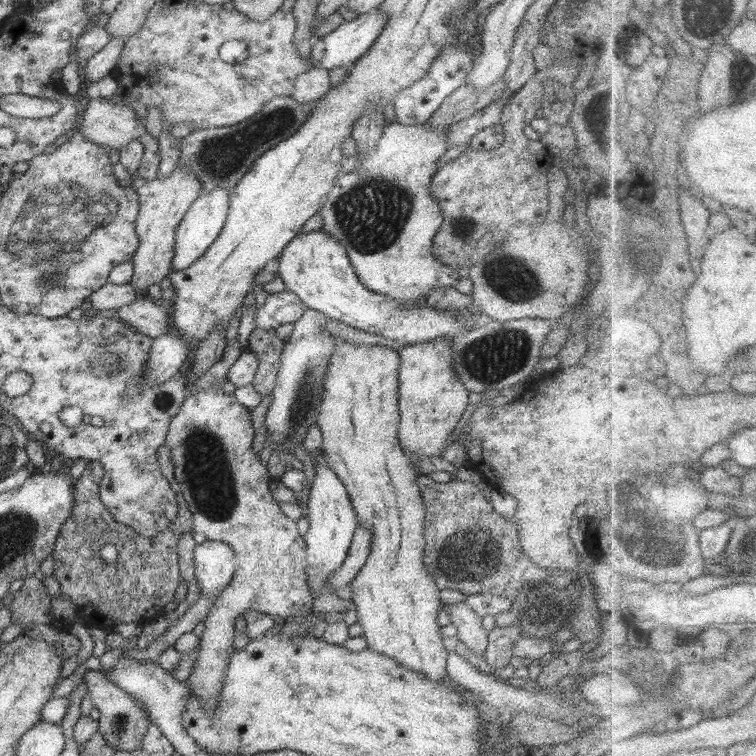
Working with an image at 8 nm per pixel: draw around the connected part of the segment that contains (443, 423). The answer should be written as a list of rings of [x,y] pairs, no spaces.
[[[440,338],[412,346],[399,347],[398,410],[400,413],[398,436],[411,465],[414,457],[441,456],[448,448],[448,439],[468,406],[469,390],[452,368],[453,340]]]

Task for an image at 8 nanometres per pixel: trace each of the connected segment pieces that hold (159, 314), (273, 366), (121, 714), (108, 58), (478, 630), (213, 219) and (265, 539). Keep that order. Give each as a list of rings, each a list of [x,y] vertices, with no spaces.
[[[169,278],[159,283],[163,297],[155,300],[150,297],[140,297],[128,306],[116,309],[118,316],[126,325],[130,325],[136,333],[148,336],[153,340],[171,332],[170,304],[174,294],[174,285]]]
[[[255,329],[249,339],[249,350],[258,357],[258,366],[252,386],[262,397],[273,392],[280,366],[281,352],[286,341],[272,330]]]
[[[88,670],[84,674],[84,680],[86,680],[93,706],[100,711],[100,717],[97,720],[99,731],[107,742],[107,746],[113,750],[123,750],[124,752],[134,752],[141,748],[141,742],[147,733],[150,721],[149,716],[143,711],[143,705],[116,684],[104,680],[102,671]]]
[[[112,38],[101,52],[96,52],[83,64],[79,74],[80,78],[94,83],[108,75],[112,75],[116,65],[119,64],[120,56],[124,51],[124,43],[127,40],[128,38]]]
[[[447,604],[448,614],[452,625],[457,628],[458,638],[478,655],[483,656],[489,639],[488,630],[482,627],[482,618],[478,617],[470,608],[459,604]]]
[[[218,188],[210,191],[210,195],[201,194],[187,210],[175,232],[174,256],[171,260],[172,271],[181,271],[192,266],[220,236],[224,226],[228,207],[230,204],[230,191]]]
[[[201,389],[186,397],[178,414],[169,424],[166,445],[172,451],[175,466],[177,491],[185,498],[192,514],[194,532],[202,532],[207,540],[224,542],[239,555],[236,572],[226,589],[216,598],[216,604],[210,606],[208,616],[203,620],[204,630],[199,636],[199,651],[196,666],[188,678],[188,686],[202,703],[205,710],[217,706],[220,691],[224,685],[224,675],[228,669],[228,660],[235,649],[232,642],[236,618],[246,611],[256,611],[274,618],[306,616],[313,611],[313,596],[306,584],[305,538],[300,536],[296,521],[280,511],[278,502],[270,494],[272,478],[268,469],[262,465],[260,457],[252,451],[254,427],[251,423],[251,409],[240,405],[236,397],[224,393],[221,389]]]

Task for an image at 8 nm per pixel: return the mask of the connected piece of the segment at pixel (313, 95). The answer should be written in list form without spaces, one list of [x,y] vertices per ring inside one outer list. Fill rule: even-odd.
[[[312,67],[308,72],[300,74],[291,98],[298,103],[318,101],[330,88],[329,71]]]

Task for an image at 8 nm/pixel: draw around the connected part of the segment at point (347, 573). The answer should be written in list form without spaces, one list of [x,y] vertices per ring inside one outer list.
[[[358,524],[344,564],[336,570],[336,574],[332,574],[332,578],[328,578],[328,593],[334,595],[342,586],[352,583],[368,560],[368,554],[372,552],[372,538],[374,535],[370,527]]]

